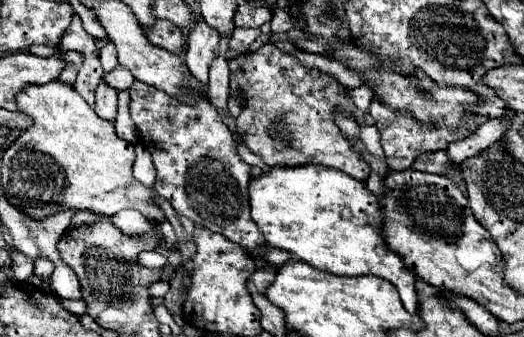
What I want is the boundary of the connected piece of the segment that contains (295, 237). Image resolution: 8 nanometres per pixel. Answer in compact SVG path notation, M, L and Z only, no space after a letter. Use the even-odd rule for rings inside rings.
M274 165L268 173L252 177L250 185L252 219L264 239L292 253L296 259L332 275L378 275L390 281L410 313L416 313L414 273L392 253L380 237L382 215L376 195L364 183L322 165Z

